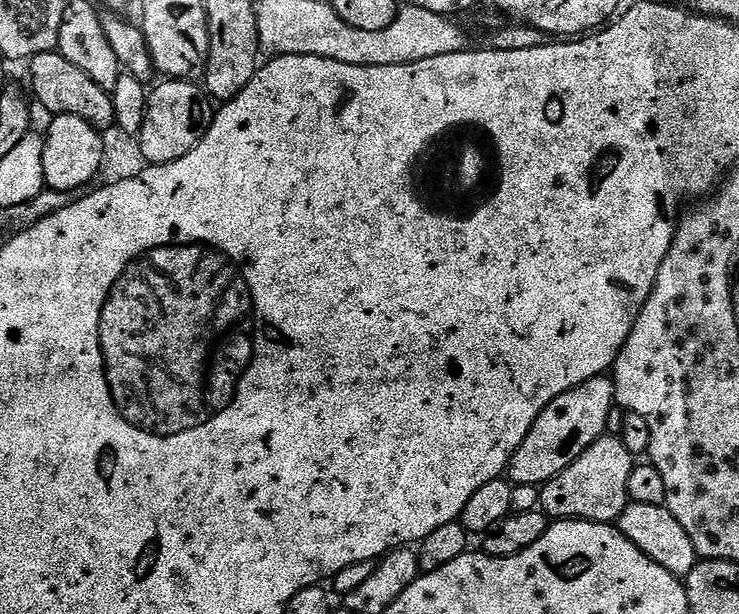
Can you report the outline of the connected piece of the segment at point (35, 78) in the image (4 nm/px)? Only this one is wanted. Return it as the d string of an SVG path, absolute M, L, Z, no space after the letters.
M60 52L38 54L31 57L31 64L31 95L34 97L35 103L37 105L40 103L48 111L48 114L82 118L86 122L93 124L97 130L105 130L104 128L108 127L111 129L115 125L114 102L110 93L102 90L102 86L96 85L83 70L78 70L78 66L73 66L71 62L66 62L66 58L62 58Z

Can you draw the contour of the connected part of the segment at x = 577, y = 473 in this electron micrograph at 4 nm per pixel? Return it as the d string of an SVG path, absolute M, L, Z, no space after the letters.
M605 434L587 448L562 474L547 480L540 488L540 508L545 516L557 520L593 520L599 524L619 521L622 510L630 502L628 487L634 457L620 441L619 435Z

